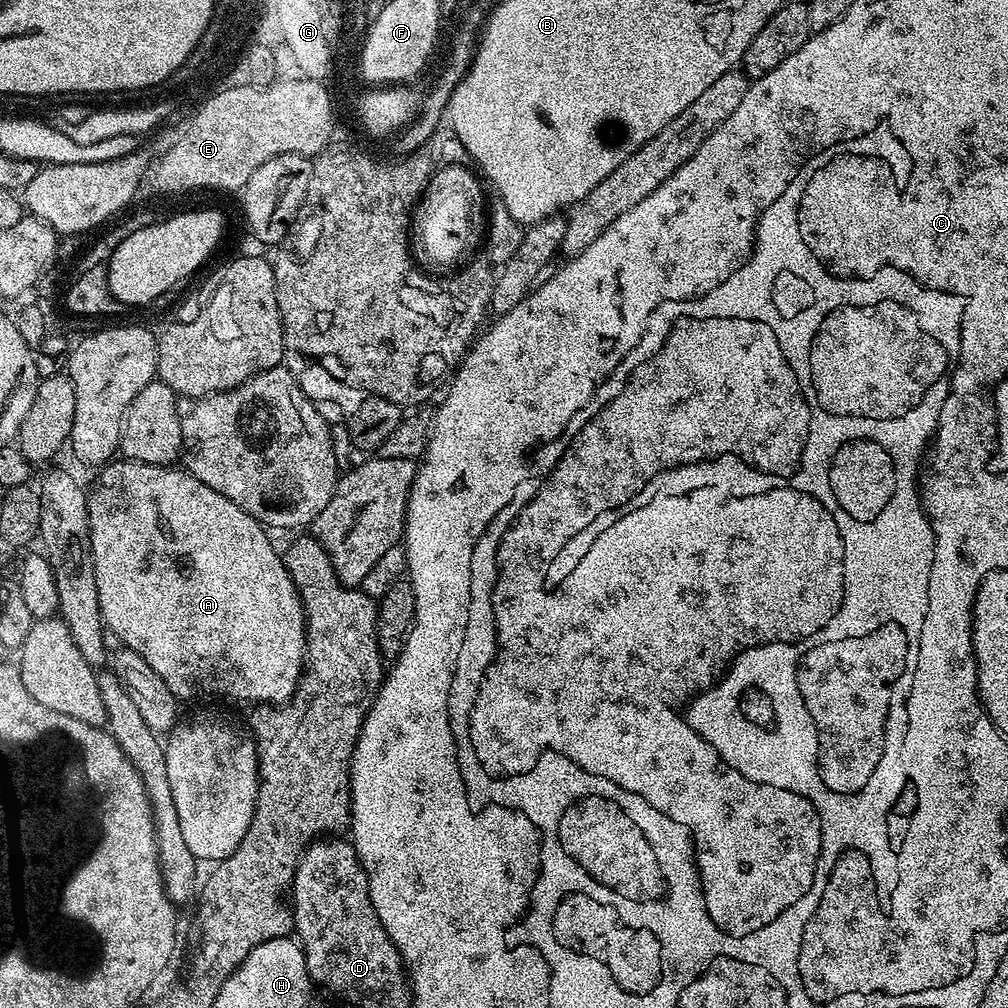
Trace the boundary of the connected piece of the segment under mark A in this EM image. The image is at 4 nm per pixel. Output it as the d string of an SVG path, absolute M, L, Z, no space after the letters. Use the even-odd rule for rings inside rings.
M116 458L103 465L88 492L88 521L90 522L90 546L94 574L98 582L100 616L105 629L121 641L123 647L136 652L162 678L169 692L177 701L192 700L195 696L229 696L232 700L253 700L253 705L287 704L300 683L300 673L306 667L306 633L304 630L304 603L300 601L291 574L286 570L284 557L272 545L265 525L254 519L242 506L230 502L218 490L198 482L183 467L167 464L147 464L127 458Z

